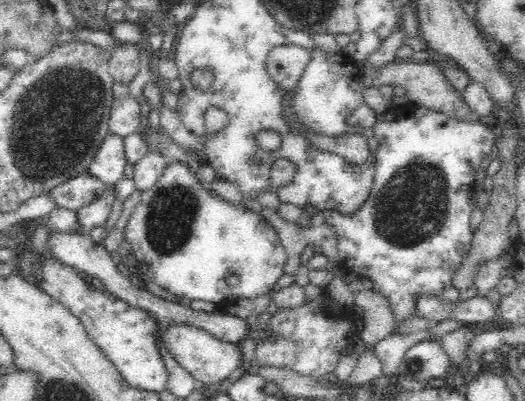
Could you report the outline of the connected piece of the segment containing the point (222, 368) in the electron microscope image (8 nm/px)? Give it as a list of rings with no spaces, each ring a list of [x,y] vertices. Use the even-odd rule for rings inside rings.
[[[183,324],[171,325],[164,327],[162,336],[167,351],[175,358],[179,366],[195,378],[198,385],[220,383],[231,374],[249,366],[242,358],[240,344],[220,341],[213,338],[209,331],[199,329],[199,327]]]

